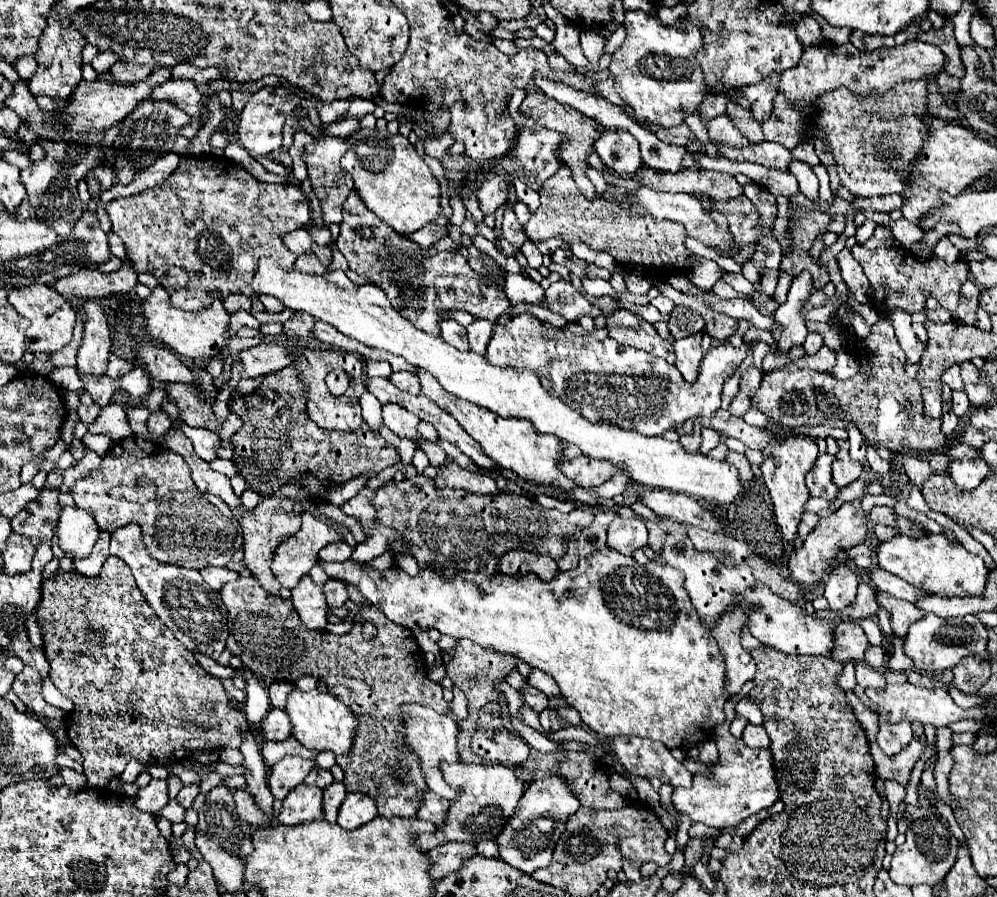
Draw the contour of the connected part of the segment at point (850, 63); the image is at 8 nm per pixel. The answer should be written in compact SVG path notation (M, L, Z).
M909 41L897 47L883 47L875 51L859 51L851 43L835 45L835 43L821 43L811 45L803 49L801 61L779 75L777 91L787 95L791 105L797 105L799 109L815 101L827 91L835 91L839 87L847 87L855 95L873 95L873 93L885 93L893 89L893 85L901 81L913 81L921 79L923 75L937 75L941 73L941 65L945 63L945 57L941 57L941 49L935 49L935 45L921 43L921 41Z

